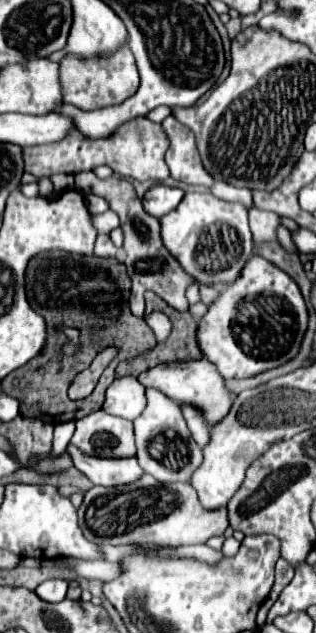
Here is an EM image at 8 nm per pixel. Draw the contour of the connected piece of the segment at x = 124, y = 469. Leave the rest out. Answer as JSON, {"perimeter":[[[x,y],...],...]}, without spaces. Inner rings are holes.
{"perimeter":[[[71,444],[67,446],[67,454],[71,456],[73,466],[97,486],[131,484],[143,474],[137,458],[95,458]]]}

